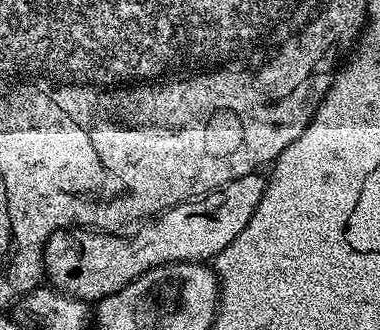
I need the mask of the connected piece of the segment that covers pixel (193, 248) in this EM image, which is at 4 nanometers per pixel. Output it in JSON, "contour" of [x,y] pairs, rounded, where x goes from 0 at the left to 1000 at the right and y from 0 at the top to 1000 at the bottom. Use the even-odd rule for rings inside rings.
{"contour":[[[674,521],[642,539],[616,539],[603,561],[561,576],[532,600],[479,612],[471,624],[447,624],[384,676],[387,724],[366,721],[358,733],[282,703],[242,703],[229,691],[142,697],[113,755],[113,827],[121,852],[163,891],[250,921],[318,885],[342,855],[358,855],[382,824],[413,806],[437,806],[455,794],[553,797],[595,745],[613,739],[624,715],[634,715],[634,691],[655,679],[655,655],[666,655],[676,618],[687,618],[687,594],[703,567],[703,539],[687,530],[689,524]]]}

